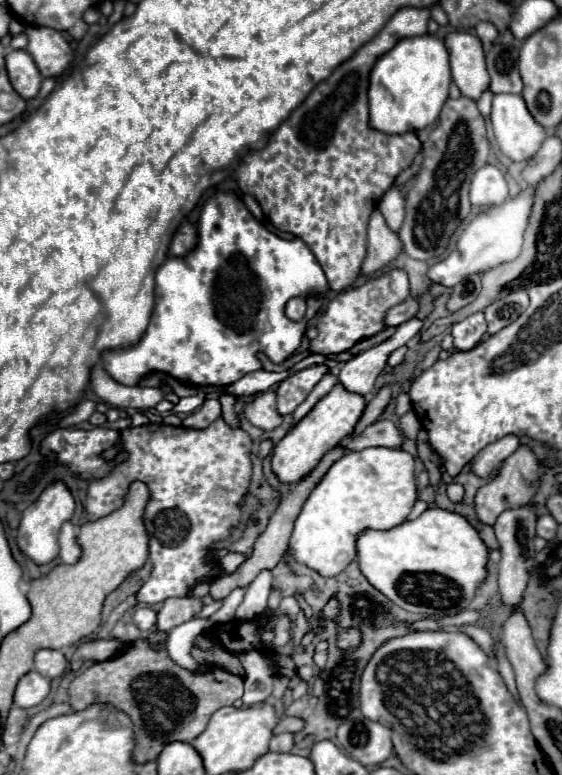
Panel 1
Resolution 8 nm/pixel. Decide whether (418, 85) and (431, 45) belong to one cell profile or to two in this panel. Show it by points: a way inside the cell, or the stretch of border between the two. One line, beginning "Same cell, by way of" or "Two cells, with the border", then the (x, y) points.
Same cell, by way of (417, 79), (439, 61)

